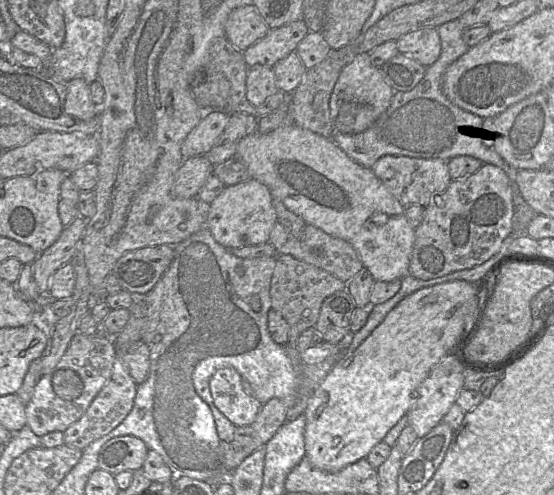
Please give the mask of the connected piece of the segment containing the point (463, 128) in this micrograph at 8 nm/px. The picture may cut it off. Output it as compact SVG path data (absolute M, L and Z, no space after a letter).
M456 19L438 27L441 39L439 58L426 67L423 79L410 91L395 91L386 111L363 132L343 134L335 131L331 139L355 162L366 168L385 155L401 155L425 159L449 159L468 155L498 166L508 175L512 195L520 195L516 183L517 169L508 164L493 147L487 147L481 139L484 118L452 103L442 89L443 76L448 67L469 50L463 39L465 27Z

